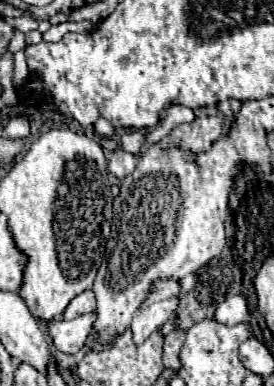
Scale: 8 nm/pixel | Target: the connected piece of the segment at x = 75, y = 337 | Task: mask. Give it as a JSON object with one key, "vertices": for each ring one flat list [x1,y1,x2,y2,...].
{"vertices":[[84,314,74,320,56,320,48,326,48,334,60,352,76,354,84,346,94,320,96,314]]}

